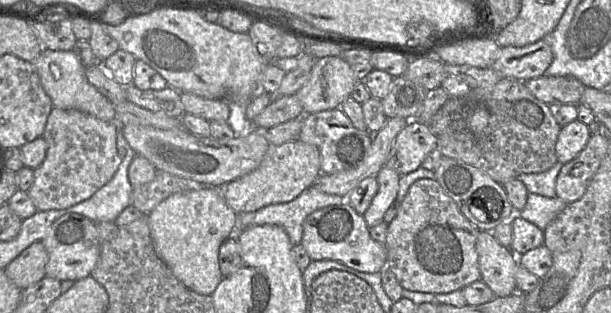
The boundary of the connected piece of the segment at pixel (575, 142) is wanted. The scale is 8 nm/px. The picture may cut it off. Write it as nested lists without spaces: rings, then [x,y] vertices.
[[[577,119],[562,126],[555,146],[557,162],[564,165],[577,157],[591,136],[588,125]]]

